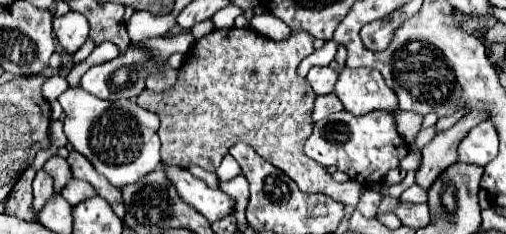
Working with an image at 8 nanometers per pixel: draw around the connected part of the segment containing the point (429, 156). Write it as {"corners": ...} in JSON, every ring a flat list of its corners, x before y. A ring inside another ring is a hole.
{"corners":[[467,113,463,119,459,119,451,129,441,131,435,135,435,139,421,151,421,167,417,171,417,185,427,191,443,173,443,169,451,167,457,161,457,145,461,137,467,133,467,129,475,127,477,123,485,121,487,113]]}

